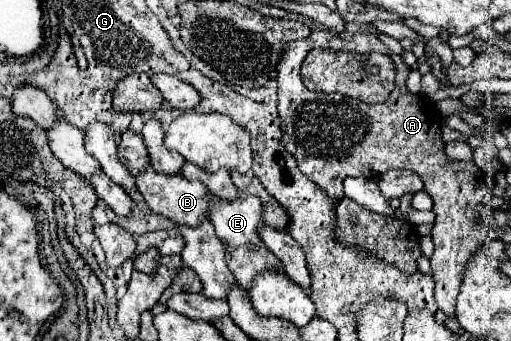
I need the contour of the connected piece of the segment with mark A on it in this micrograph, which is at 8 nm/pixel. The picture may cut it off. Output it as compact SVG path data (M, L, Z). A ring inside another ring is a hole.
M315 31L307 39L285 45L281 53L281 63L277 67L283 145L295 157L299 169L335 203L343 197L339 183L345 177L375 179L391 169L409 169L421 177L421 181L425 183L425 191L433 197L435 213L435 301L439 311L455 319L455 301L463 283L463 273L467 271L467 261L473 257L473 253L479 251L479 241L487 237L487 231L479 231L475 225L475 221L479 219L475 207L479 203L491 201L493 195L475 163L453 163L445 157L445 143L439 129L441 117L437 115L439 111L433 103L409 93L405 85L409 71L411 69L405 65L403 57L391 53L381 43L381 39L369 31L353 35L351 43L343 43L337 33ZM311 49L357 49L359 55L369 55L373 51L385 53L395 63L395 89L391 91L387 101L375 105L345 97L341 93L309 91L301 81L299 67Z

